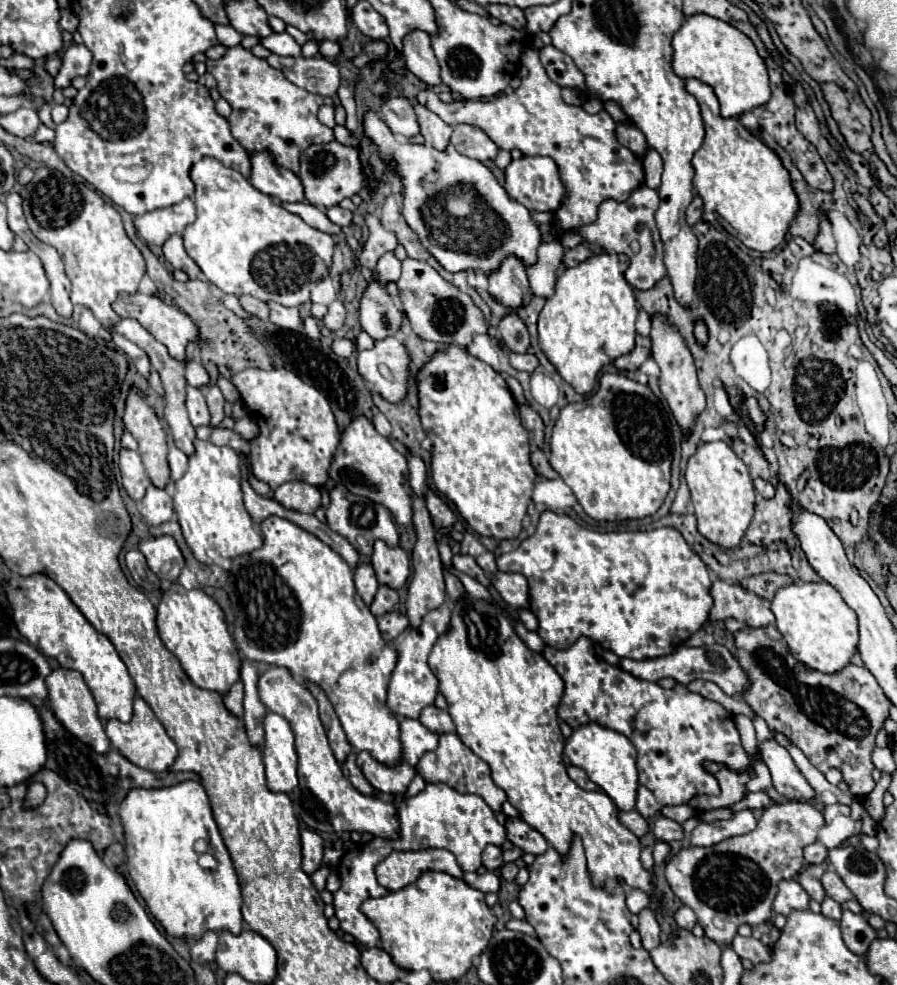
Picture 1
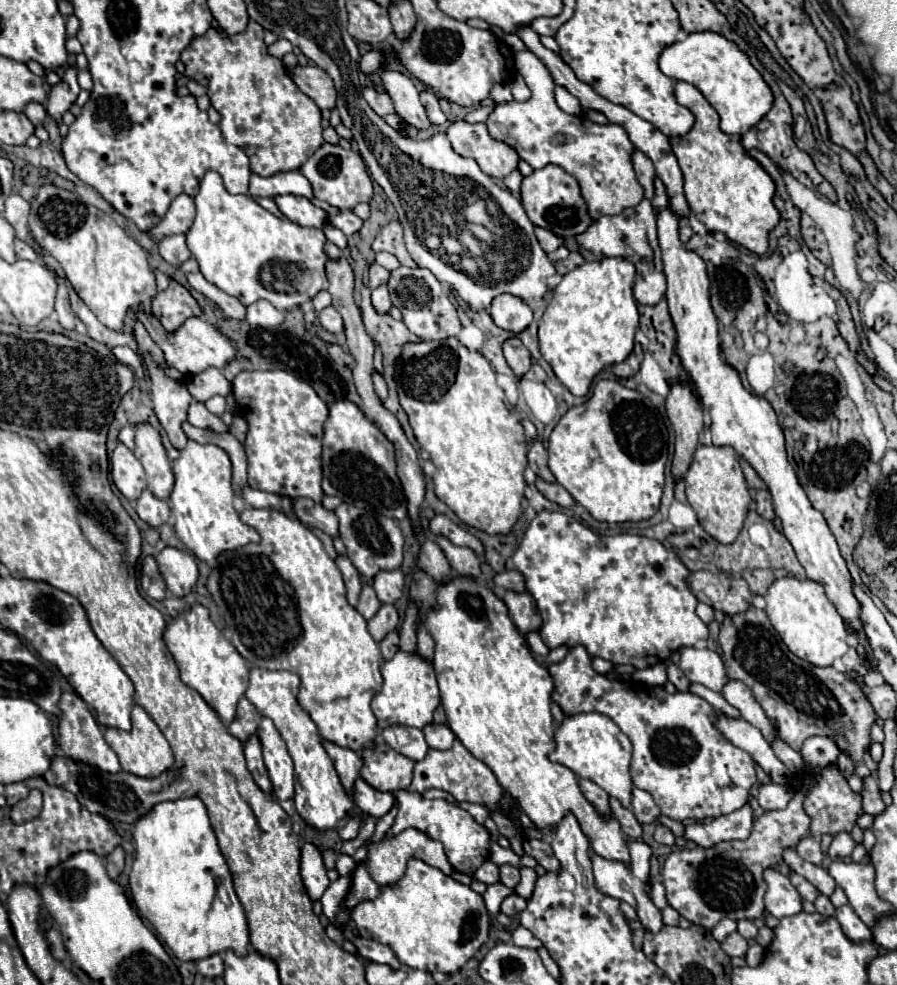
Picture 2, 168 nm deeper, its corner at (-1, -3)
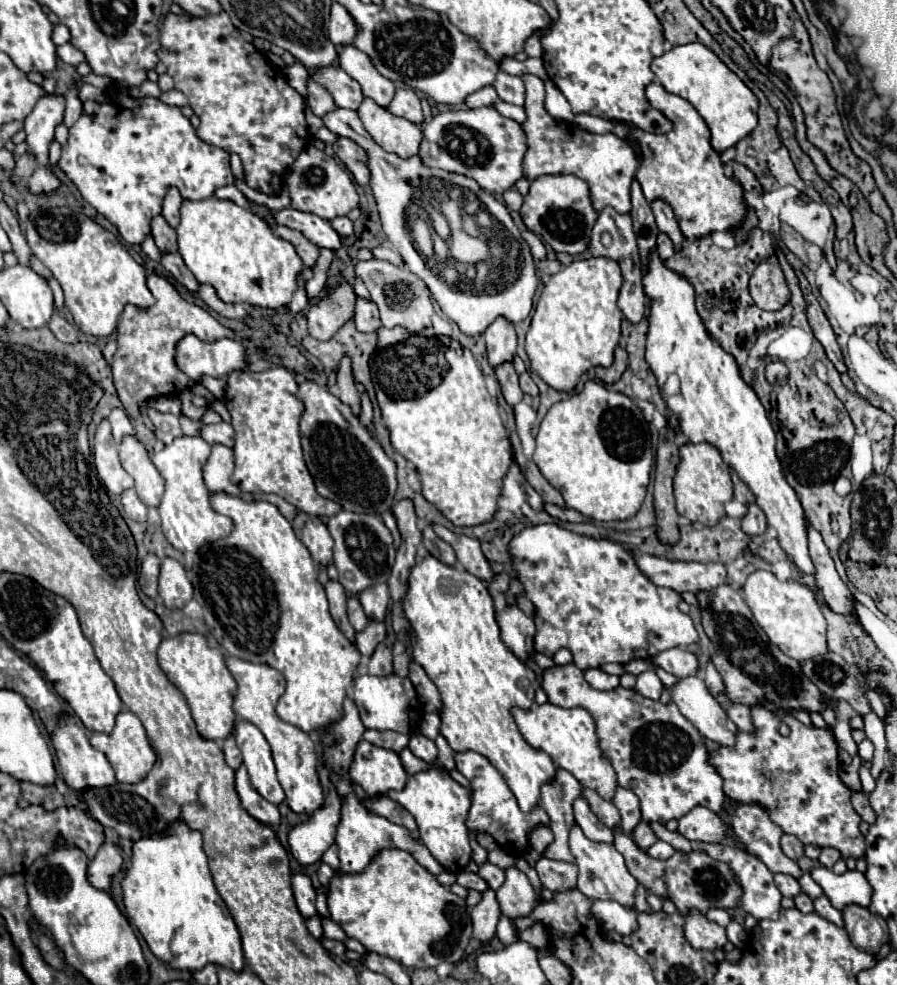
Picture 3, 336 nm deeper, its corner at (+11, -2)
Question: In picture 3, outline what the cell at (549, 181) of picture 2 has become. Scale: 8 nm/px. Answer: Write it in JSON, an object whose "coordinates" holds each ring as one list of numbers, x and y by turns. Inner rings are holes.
{"coordinates":[[545,174,535,178,529,192,523,196,519,214,531,232,539,234,555,252,567,254,581,254,587,250,591,228,597,220,597,212,589,200,587,184,573,174]]}

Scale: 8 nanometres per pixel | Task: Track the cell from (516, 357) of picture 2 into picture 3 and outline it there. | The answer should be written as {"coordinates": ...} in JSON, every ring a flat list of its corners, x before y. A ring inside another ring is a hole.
{"coordinates":[[503,362,503,366,495,368,495,374,499,378,499,384,501,384,505,400,511,406,515,406,523,398,523,392,519,388,519,376,517,376,517,372,513,368,513,362]]}

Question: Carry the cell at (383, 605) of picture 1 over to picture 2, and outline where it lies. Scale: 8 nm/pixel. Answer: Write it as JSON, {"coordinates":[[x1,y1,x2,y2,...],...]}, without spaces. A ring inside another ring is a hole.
{"coordinates":[[381,605,377,615,367,623,367,629,369,629,371,637,379,643,389,631,395,631,397,621,399,621,397,609,393,605]]}

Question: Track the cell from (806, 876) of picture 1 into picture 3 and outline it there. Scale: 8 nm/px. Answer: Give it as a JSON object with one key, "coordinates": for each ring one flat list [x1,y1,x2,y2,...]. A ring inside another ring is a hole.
{"coordinates":[[775,874,775,884,779,888,779,892,787,898,795,898,801,894,801,886,799,882,793,878,793,876,787,876,787,874]]}

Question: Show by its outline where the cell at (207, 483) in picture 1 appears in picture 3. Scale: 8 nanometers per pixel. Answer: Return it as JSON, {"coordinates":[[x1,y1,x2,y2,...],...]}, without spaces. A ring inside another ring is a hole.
{"coordinates":[[183,436,175,438,161,452,151,456,159,474,165,478,165,494,159,504,161,528,169,544,181,552,199,550,207,542,215,542,219,538,227,538,235,528,231,518,217,514,211,508,211,494,203,482,203,466,211,454,211,446,201,436]]}

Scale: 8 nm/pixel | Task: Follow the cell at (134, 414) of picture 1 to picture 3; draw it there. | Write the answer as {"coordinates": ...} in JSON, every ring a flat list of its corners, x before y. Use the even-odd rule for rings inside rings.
{"coordinates":[[125,436,119,446,123,468,133,476,135,490,143,504,159,506,163,496,163,478,149,458,147,448,137,436]]}

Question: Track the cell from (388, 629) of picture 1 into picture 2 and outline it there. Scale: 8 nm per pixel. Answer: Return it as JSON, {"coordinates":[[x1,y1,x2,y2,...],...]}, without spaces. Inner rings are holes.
{"coordinates":[[391,631,391,633,379,643,379,647,381,647,381,653,383,653,383,661,391,659,391,657,399,651,399,635,397,635,397,631]]}

